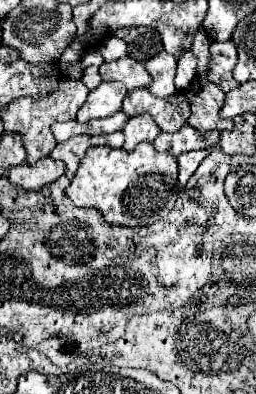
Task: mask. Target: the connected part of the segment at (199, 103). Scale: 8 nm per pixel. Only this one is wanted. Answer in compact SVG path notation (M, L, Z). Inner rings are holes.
M195 77L187 89L183 89L189 105L191 117L189 125L197 131L231 131L234 127L232 119L221 119L219 109L223 107L225 93L211 81L203 77Z

